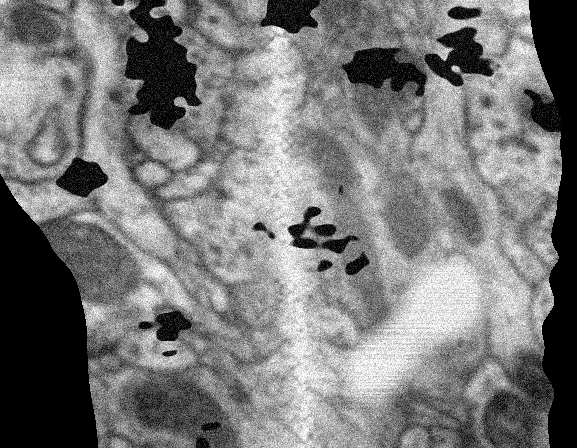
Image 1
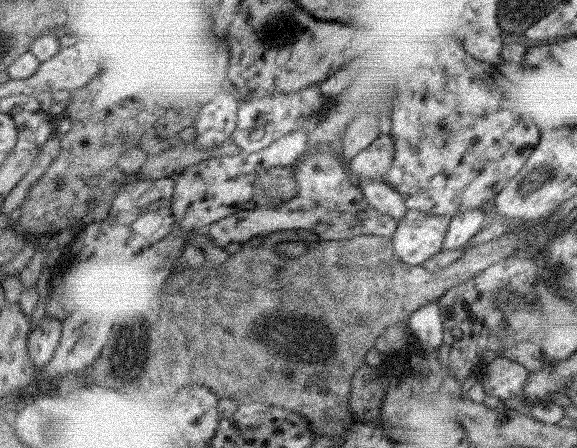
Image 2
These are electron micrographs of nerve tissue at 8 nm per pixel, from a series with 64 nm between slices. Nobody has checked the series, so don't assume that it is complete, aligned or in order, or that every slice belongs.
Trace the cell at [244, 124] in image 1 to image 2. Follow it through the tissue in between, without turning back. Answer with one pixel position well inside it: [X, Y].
[420, 239]

